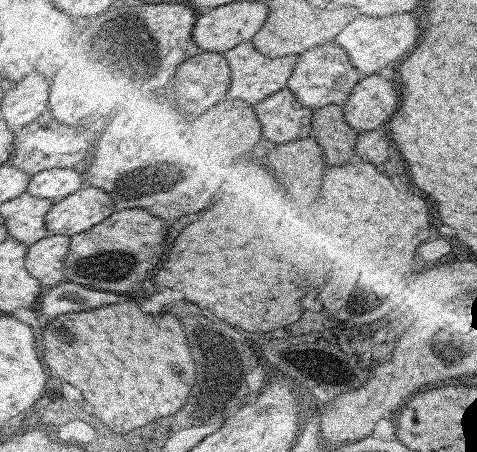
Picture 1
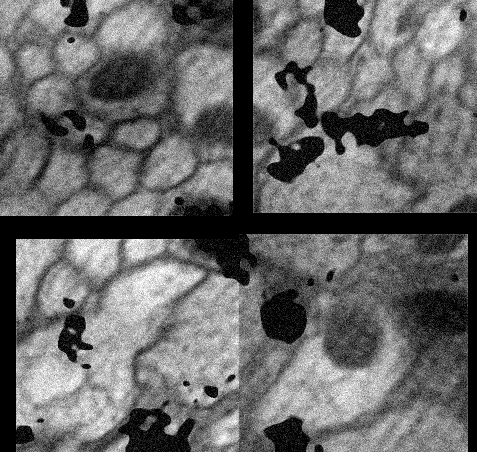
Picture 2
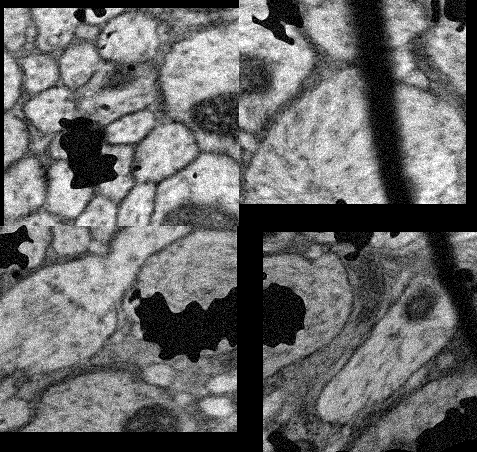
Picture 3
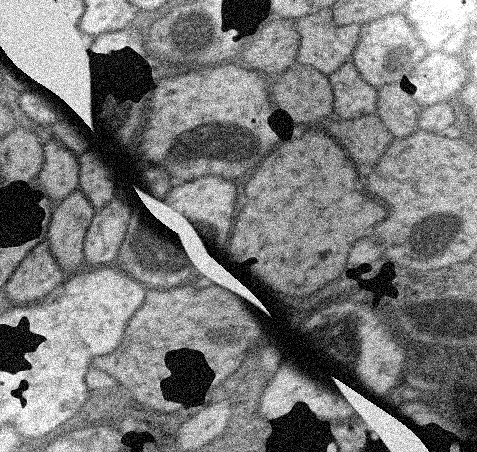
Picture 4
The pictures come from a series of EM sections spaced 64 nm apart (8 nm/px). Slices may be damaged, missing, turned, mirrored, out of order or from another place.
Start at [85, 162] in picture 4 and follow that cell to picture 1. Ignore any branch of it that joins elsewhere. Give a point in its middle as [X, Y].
[23, 213]

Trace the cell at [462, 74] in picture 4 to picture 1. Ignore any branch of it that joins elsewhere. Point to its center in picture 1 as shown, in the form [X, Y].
[369, 105]

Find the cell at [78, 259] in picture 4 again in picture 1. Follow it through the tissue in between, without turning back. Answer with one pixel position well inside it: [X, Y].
[10, 286]

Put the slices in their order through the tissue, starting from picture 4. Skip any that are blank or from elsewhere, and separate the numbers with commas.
4, 2, 3, 1

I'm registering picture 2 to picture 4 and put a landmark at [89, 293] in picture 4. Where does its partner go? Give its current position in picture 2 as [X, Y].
[134, 284]

